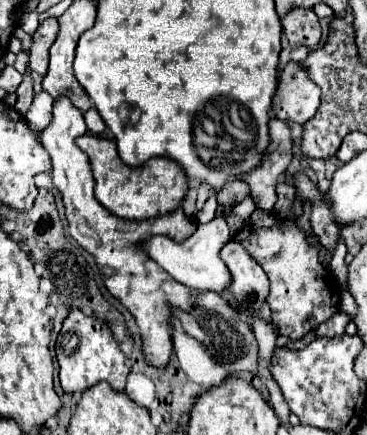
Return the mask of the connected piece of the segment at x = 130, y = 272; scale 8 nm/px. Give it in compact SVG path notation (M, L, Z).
M59 96L53 102L51 124L47 128L43 128L39 134L43 148L49 152L51 160L53 160L53 168L51 168L53 184L63 196L69 226L75 226L81 218L85 218L97 230L99 240L85 240L85 248L95 256L107 290L115 298L119 298L127 306L127 310L135 316L141 338L145 342L145 354L147 354L149 362L155 366L165 366L169 360L169 354L171 354L169 302L171 302L171 306L189 310L189 306L193 306L193 296L187 286L175 282L151 258L147 258L145 254L139 254L135 244L153 234L165 234L165 236L173 236L175 240L185 240L185 238L189 238L189 234L193 234L197 224L195 224L195 220L189 222L189 218L183 214L181 208L177 208L175 212L171 212L167 216L159 216L159 218L151 218L151 220L137 220L137 222L135 220L125 222L123 218L109 214L93 196L95 182L91 176L89 162L75 144L75 138L83 136L85 132L87 132L87 124L83 120L83 112L77 110L77 106L73 106L73 102L69 98Z

